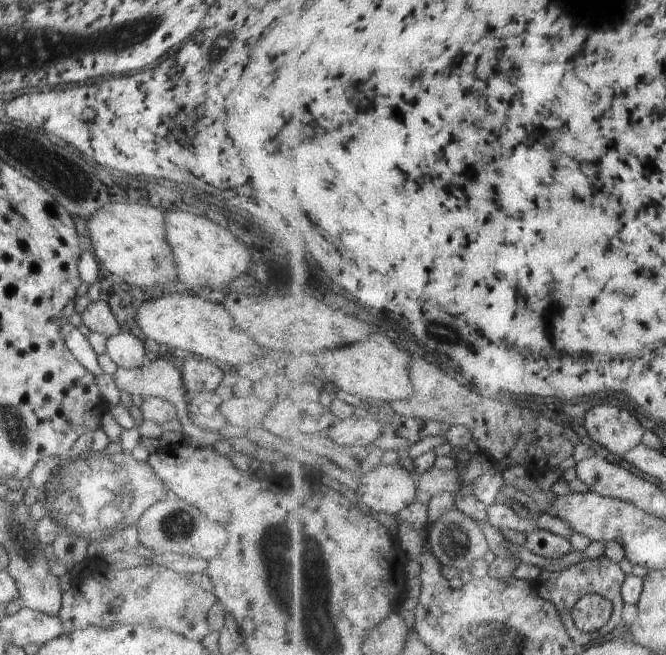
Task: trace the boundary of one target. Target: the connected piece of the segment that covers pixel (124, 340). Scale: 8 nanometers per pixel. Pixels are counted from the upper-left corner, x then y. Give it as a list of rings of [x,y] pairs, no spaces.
[[[119,333],[106,340],[106,353],[114,364],[124,369],[143,366],[145,349],[132,334]]]

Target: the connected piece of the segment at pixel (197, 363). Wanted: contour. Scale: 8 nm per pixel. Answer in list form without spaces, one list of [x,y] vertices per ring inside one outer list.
[[[186,356],[182,364],[181,378],[189,395],[196,393],[214,393],[222,384],[223,374],[220,368],[201,358]]]

